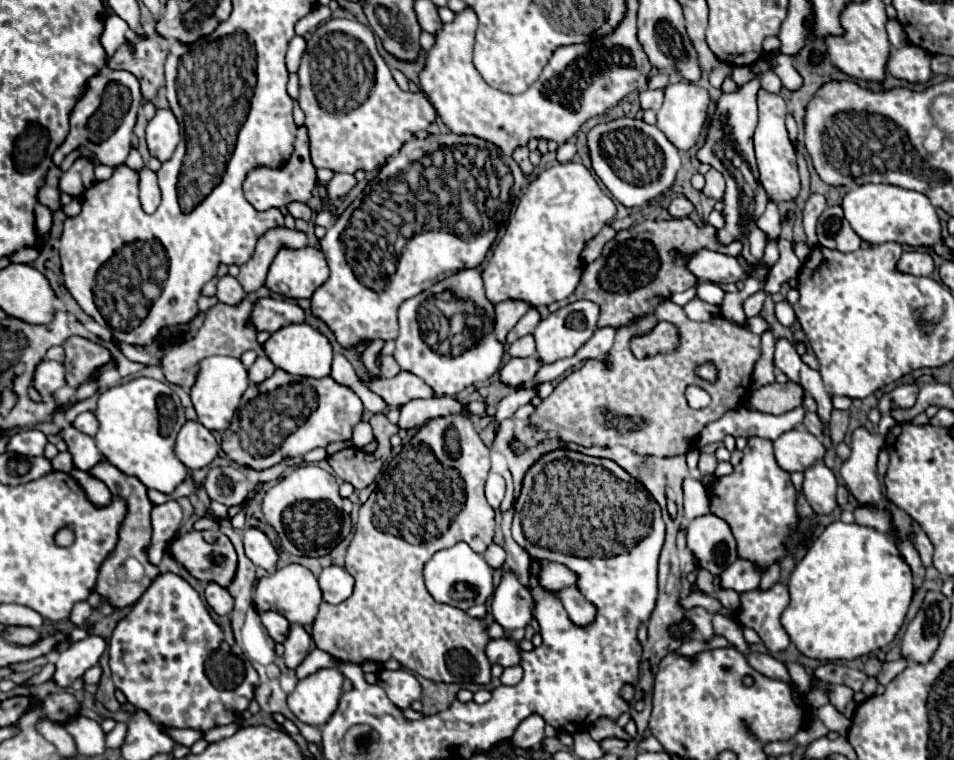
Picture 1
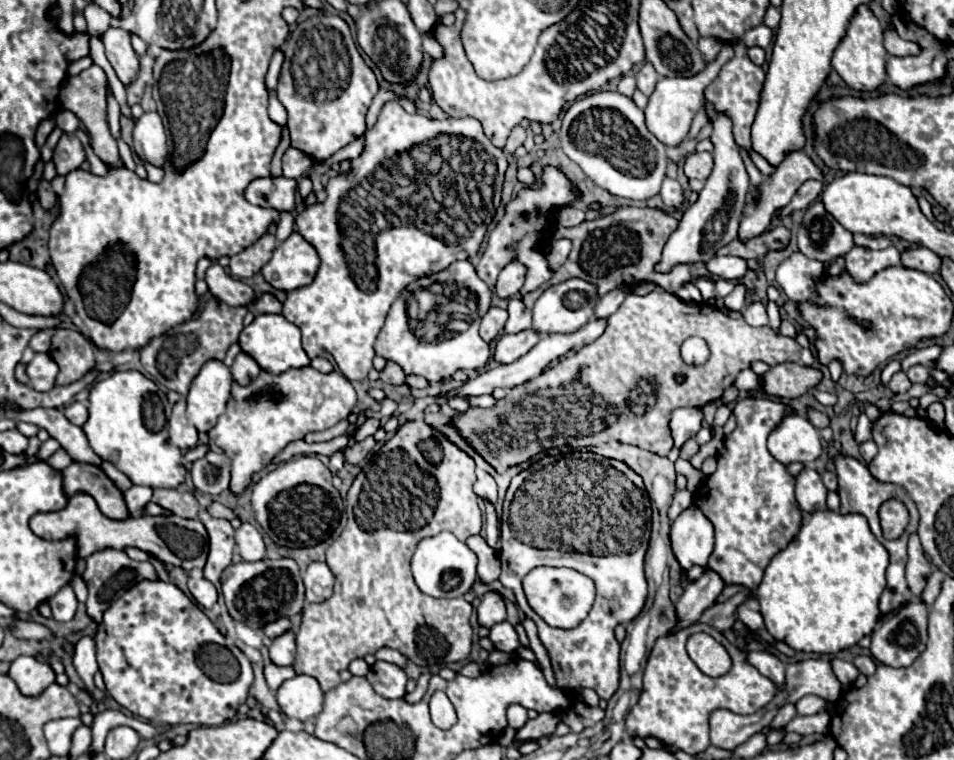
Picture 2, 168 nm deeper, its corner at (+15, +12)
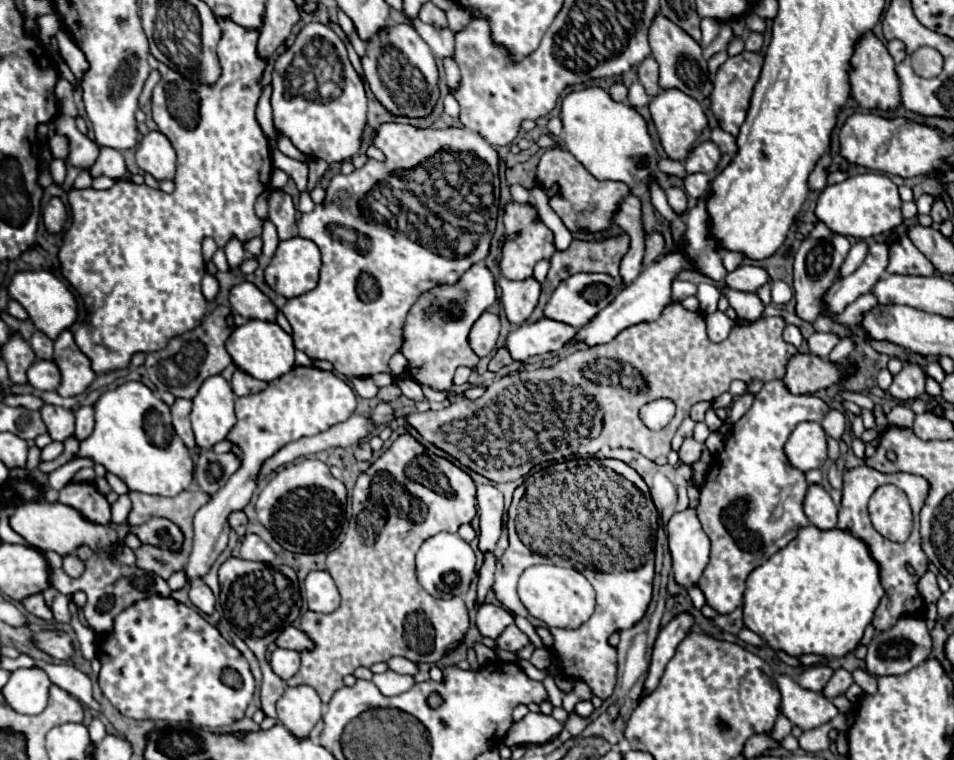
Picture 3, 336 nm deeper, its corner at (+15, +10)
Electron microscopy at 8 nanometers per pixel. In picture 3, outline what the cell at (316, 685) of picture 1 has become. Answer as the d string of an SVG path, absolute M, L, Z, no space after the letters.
M309 685L287 687L281 699L277 701L279 721L295 735L307 737L313 725L321 719L323 703L317 691Z

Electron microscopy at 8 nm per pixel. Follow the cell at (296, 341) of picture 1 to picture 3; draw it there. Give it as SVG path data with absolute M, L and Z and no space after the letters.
M251 319L245 325L237 327L229 341L227 341L227 351L233 357L233 363L243 369L245 373L249 373L255 379L261 381L273 381L281 375L285 375L289 369L295 367L295 345L293 345L293 337L283 331L277 323L273 321L259 321L259 319Z

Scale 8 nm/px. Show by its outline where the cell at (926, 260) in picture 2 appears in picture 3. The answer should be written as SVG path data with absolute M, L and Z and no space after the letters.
M901 237L889 247L887 271L901 275L935 275L933 263L913 245L909 237Z

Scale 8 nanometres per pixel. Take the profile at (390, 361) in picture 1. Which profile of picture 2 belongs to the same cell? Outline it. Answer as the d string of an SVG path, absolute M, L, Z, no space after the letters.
M389 361L387 367L381 371L381 381L383 383L389 383L389 385L405 385L405 379L407 379L405 371L397 363L393 363L393 361Z

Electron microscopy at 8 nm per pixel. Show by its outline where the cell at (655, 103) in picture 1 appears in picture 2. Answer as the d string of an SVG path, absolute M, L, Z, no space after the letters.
M645 63L645 65L637 71L635 79L637 79L637 87L649 97L649 95L653 93L653 89L655 89L655 83L657 83L659 75L657 75L657 71L655 71L655 67L653 67L651 63Z

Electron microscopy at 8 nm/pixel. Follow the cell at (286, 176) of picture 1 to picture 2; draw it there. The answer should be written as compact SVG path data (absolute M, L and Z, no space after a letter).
M265 177L251 181L251 185L245 191L245 197L253 205L273 207L277 211L293 211L295 191L297 191L297 183L293 179Z

